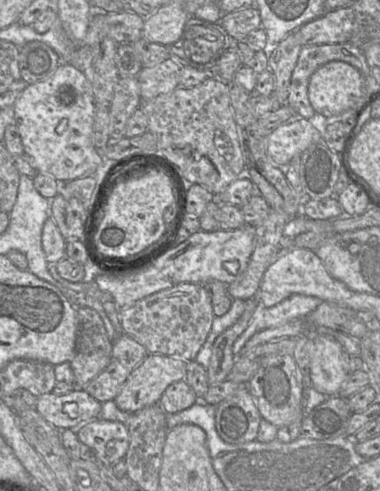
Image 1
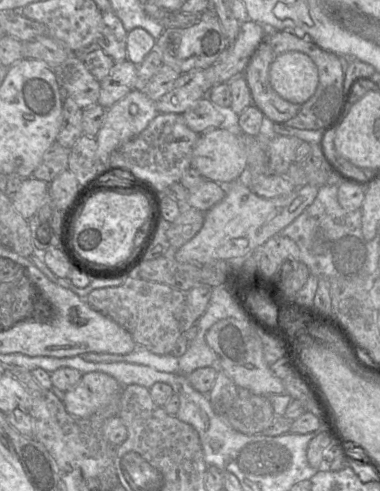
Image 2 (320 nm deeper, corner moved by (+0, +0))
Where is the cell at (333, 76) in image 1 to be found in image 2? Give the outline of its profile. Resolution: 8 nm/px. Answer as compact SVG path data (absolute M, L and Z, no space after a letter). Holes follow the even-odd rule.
M291 51L280 54L272 62L269 81L281 98L302 105L315 93L319 76L317 67L309 56Z

